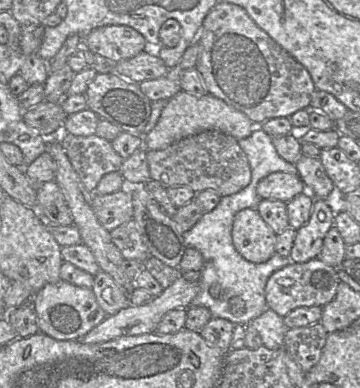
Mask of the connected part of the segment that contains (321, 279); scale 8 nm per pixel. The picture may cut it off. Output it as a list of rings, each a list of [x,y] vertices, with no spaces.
[[[318,258],[302,263],[291,261],[268,278],[265,286],[266,303],[282,317],[299,307],[323,307],[335,297],[340,281],[338,268],[327,265]]]

